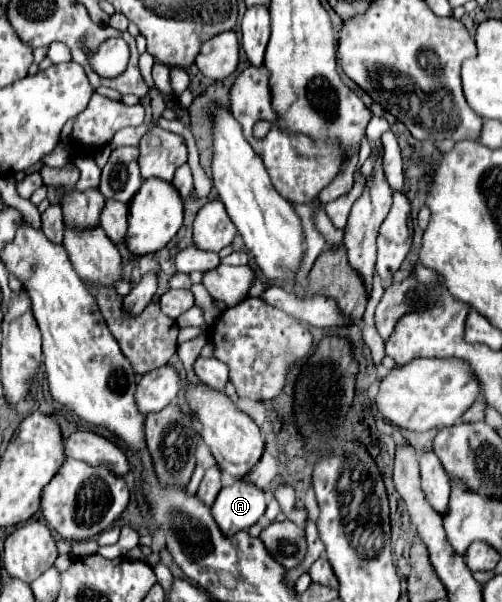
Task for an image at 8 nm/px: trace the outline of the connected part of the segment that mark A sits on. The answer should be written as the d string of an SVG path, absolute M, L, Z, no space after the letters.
M236 479L230 487L222 487L218 493L212 505L212 517L216 519L220 531L226 537L232 537L258 523L258 519L264 515L264 509L264 491L246 483L244 479Z

